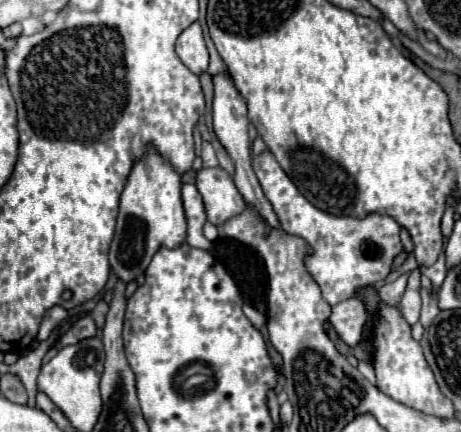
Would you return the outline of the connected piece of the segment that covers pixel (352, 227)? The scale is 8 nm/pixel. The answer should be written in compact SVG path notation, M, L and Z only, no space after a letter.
M269 151L253 157L253 171L263 187L265 197L271 201L281 227L291 235L303 237L315 249L313 255L305 259L305 265L313 279L319 283L323 297L329 305L337 305L353 297L357 289L383 281L389 275L389 265L403 249L399 239L401 227L393 217L379 213L369 213L361 219L337 217L317 209L299 193L299 189L285 175L285 171L279 167L273 153Z

